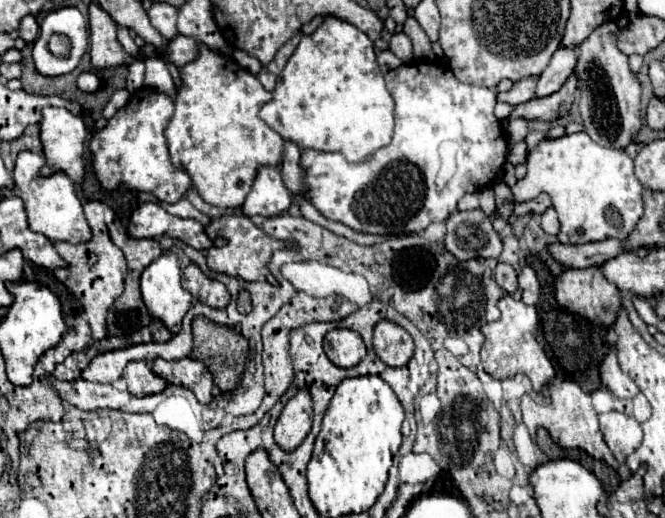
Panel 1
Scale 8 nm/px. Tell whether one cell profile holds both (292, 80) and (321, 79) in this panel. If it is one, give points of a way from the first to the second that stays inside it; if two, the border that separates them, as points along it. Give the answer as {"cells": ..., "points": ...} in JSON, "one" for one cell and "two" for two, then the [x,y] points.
{"cells":"one","points":[[306,78]]}

